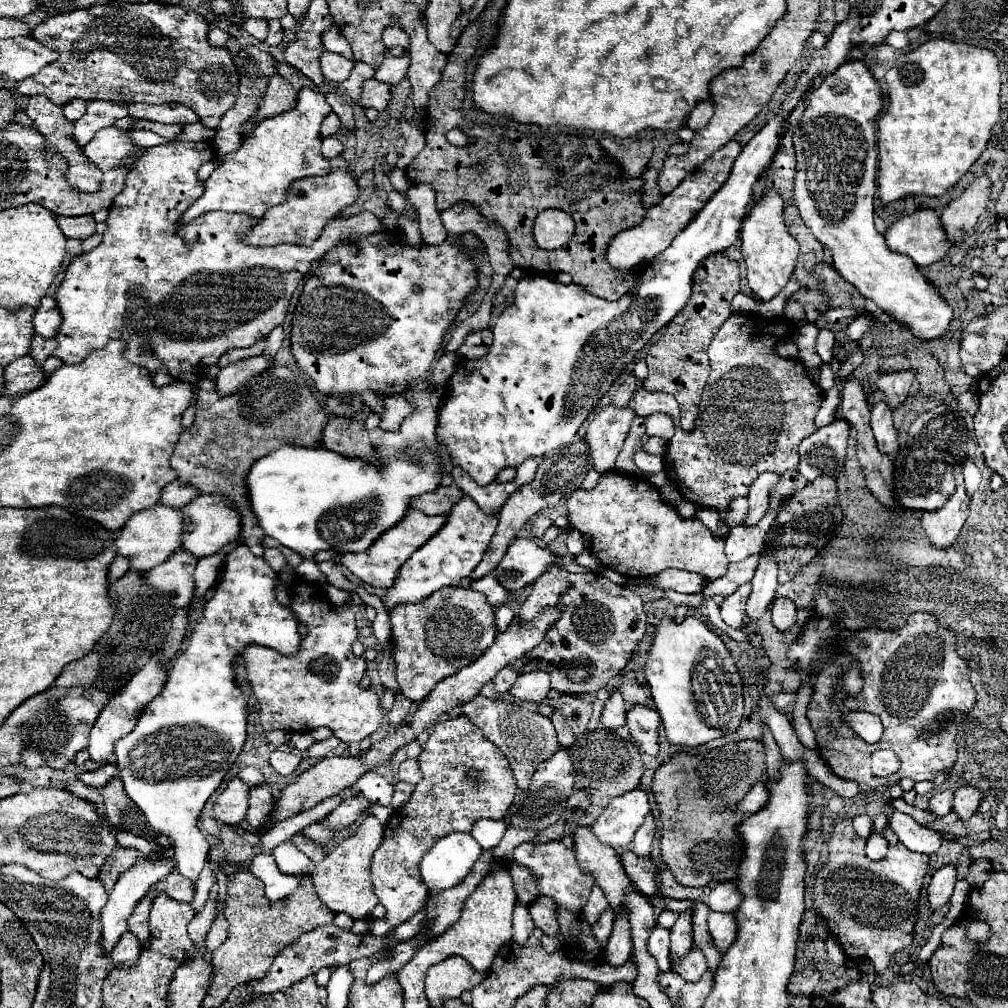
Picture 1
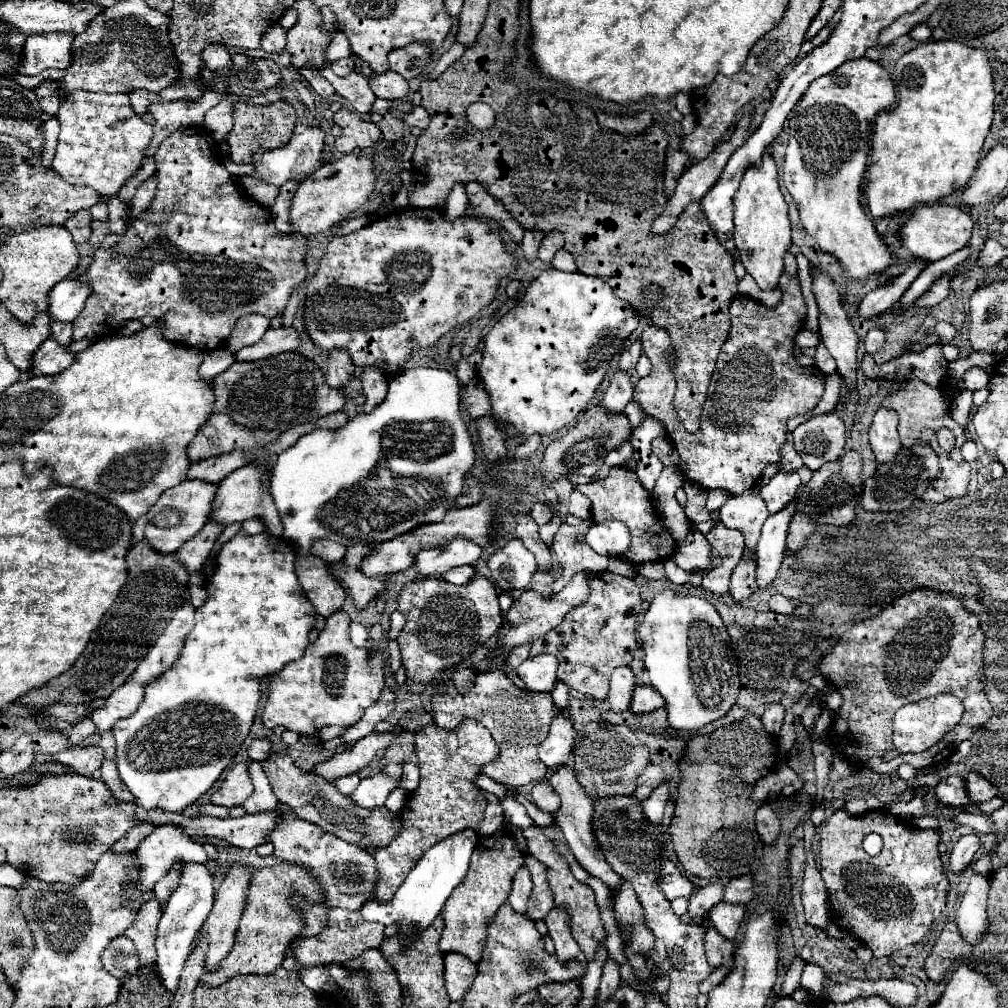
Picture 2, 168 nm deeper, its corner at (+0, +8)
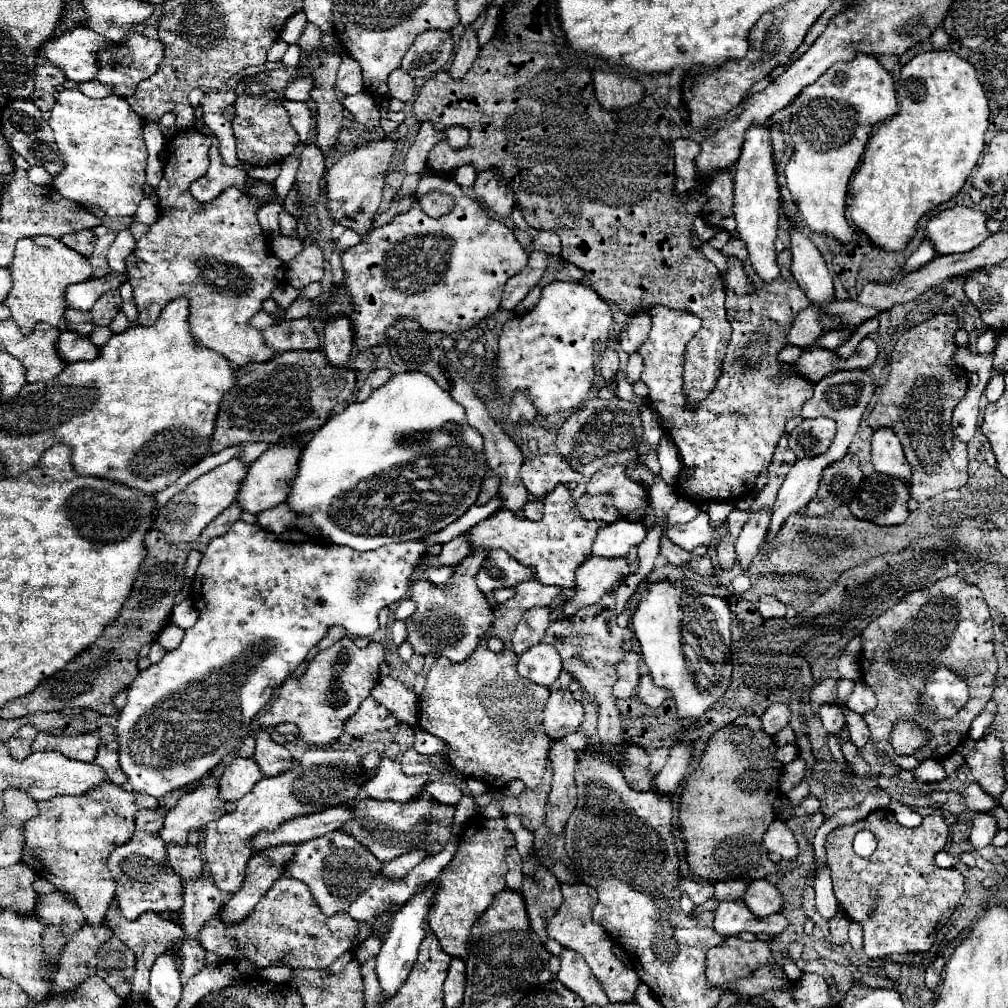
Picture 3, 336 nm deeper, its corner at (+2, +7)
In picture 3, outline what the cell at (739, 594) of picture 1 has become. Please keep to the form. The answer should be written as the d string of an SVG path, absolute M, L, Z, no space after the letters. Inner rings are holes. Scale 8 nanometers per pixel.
M762 508L762 510L750 512L748 522L744 524L744 528L742 528L742 532L734 544L742 568L750 566L750 560L752 560L752 556L756 556L758 546L766 540L770 516L772 516L772 508Z

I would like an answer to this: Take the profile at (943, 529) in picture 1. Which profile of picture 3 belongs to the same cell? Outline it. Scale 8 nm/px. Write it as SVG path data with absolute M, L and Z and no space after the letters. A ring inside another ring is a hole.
M936 314L930 320L916 324L908 330L904 330L898 338L898 342L892 348L890 354L890 376L886 380L886 384L880 388L878 392L878 404L874 406L874 410L868 416L868 424L874 430L880 428L892 428L898 436L898 440L902 442L906 460L912 466L912 486L910 486L910 496L916 502L924 502L944 490L952 490L952 488L962 488L968 480L968 454L966 454L966 444L960 438L952 438L952 450L944 448L944 436L950 430L950 422L952 422L952 412L956 408L956 404L964 398L966 390L968 390L968 372L958 366L954 362L954 352L956 352L956 342L954 342L954 334L958 330L958 318L954 314Z

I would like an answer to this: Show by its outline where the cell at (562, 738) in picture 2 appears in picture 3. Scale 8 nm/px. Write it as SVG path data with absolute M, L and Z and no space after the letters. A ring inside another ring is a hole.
M556 688L544 708L544 728L552 740L560 740L578 730L584 720L584 708L568 688Z

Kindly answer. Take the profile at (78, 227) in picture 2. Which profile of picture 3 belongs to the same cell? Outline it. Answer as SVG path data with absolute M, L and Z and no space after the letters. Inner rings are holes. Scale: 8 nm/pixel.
M80 230L80 234L68 234L68 238L62 238L62 242L68 248L80 252L82 256L92 256L96 236L94 236L92 230Z

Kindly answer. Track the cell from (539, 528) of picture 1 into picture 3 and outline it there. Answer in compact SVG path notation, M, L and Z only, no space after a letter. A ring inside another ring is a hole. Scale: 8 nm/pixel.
M532 500L532 502L526 502L524 506L524 516L530 518L530 520L540 520L542 518L542 502L540 500Z

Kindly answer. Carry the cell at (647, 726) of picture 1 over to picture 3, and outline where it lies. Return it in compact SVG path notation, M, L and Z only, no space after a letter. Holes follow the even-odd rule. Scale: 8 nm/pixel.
M644 674L640 678L640 686L638 686L638 696L644 704L648 704L650 708L660 708L662 702L668 698L668 690L656 686L652 682L652 676L650 674Z

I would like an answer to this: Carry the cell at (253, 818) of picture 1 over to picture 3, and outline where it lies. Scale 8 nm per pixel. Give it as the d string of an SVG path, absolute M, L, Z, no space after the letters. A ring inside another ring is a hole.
M336 830L332 834L324 834L316 840L308 840L296 844L296 858L288 864L286 876L302 880L310 892L314 894L322 914L338 914L346 912L358 922L370 922L390 904L404 904L408 898L418 894L424 886L438 878L438 874L450 864L458 848L458 836L452 834L450 842L444 846L440 854L426 856L420 866L412 868L402 880L386 880L382 878L382 862L372 856L372 852L360 844L350 834Z

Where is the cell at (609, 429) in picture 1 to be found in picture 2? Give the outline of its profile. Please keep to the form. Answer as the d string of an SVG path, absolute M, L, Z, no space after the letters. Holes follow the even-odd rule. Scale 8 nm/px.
M616 371L612 377L610 387L604 393L602 399L602 407L606 411L614 411L614 413L624 413L624 407L632 401L632 393L634 393L634 385L628 373Z

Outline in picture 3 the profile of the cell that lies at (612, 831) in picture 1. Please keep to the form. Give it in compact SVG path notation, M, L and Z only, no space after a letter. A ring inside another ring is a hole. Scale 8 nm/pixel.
M658 748L658 750L654 750L654 752L650 754L650 758L652 758L650 770L652 770L654 774L658 774L658 772L664 768L666 760L668 760L668 748Z

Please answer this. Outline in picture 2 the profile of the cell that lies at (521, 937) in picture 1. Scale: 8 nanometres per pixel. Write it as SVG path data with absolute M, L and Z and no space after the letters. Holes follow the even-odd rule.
M520 867L520 871L518 871L516 877L514 877L512 893L510 893L510 899L508 899L508 903L512 905L512 909L514 909L516 913L520 913L520 915L526 913L526 901L528 901L530 889L532 889L530 873L528 873L526 867Z

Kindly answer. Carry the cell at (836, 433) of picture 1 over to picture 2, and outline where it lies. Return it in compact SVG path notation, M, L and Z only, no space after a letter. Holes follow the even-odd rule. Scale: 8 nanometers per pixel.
M836 413L816 415L794 429L794 449L812 471L844 453L844 421Z

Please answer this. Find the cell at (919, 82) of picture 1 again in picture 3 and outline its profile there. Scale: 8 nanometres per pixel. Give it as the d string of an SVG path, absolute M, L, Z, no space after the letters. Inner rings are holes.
M950 50L924 52L914 56L900 72L898 82L900 110L892 120L882 122L870 136L854 180L850 182L850 218L868 240L884 252L904 250L914 234L918 220L932 208L954 198L964 186L984 150L984 132L988 128L988 100L972 64Z

